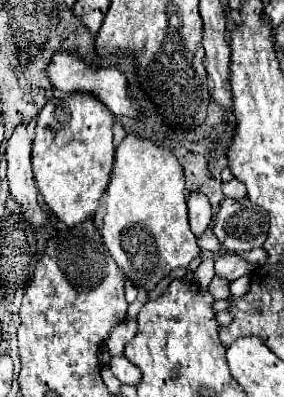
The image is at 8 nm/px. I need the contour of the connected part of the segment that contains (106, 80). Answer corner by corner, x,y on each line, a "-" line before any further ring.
56,53
52,57
52,63
48,67
48,77
52,81
52,85
68,95
72,93
90,93
96,99
100,99
100,103
104,103
114,115
138,115
138,107
134,105
134,101
128,97
126,91
126,77
118,71
118,69
94,69
84,65
78,57
70,55
70,53

